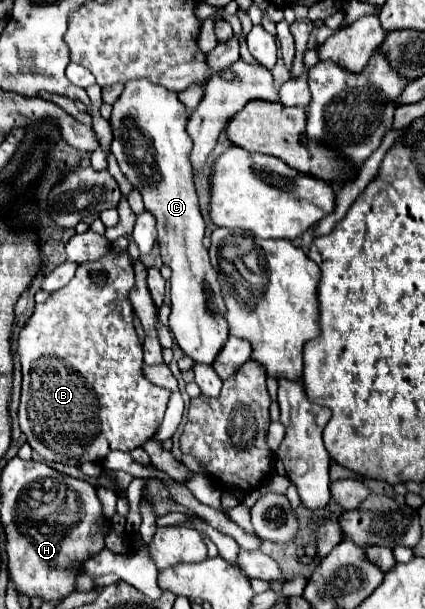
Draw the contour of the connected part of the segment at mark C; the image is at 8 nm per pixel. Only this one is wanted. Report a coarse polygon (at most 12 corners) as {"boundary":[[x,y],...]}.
{"boundary":[[141,77],[111,151],[153,213],[169,329],[195,363],[229,331],[189,161],[187,109]]}

